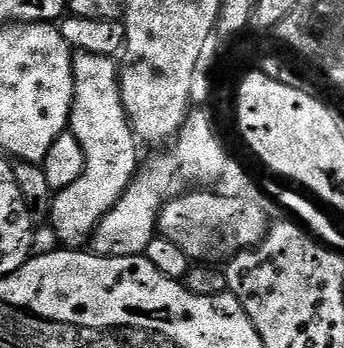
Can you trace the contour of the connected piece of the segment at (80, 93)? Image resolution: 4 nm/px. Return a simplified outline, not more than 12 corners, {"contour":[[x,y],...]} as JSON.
{"contour":[[76,53],[70,131],[84,170],[52,201],[80,247],[138,172],[113,58]]}

